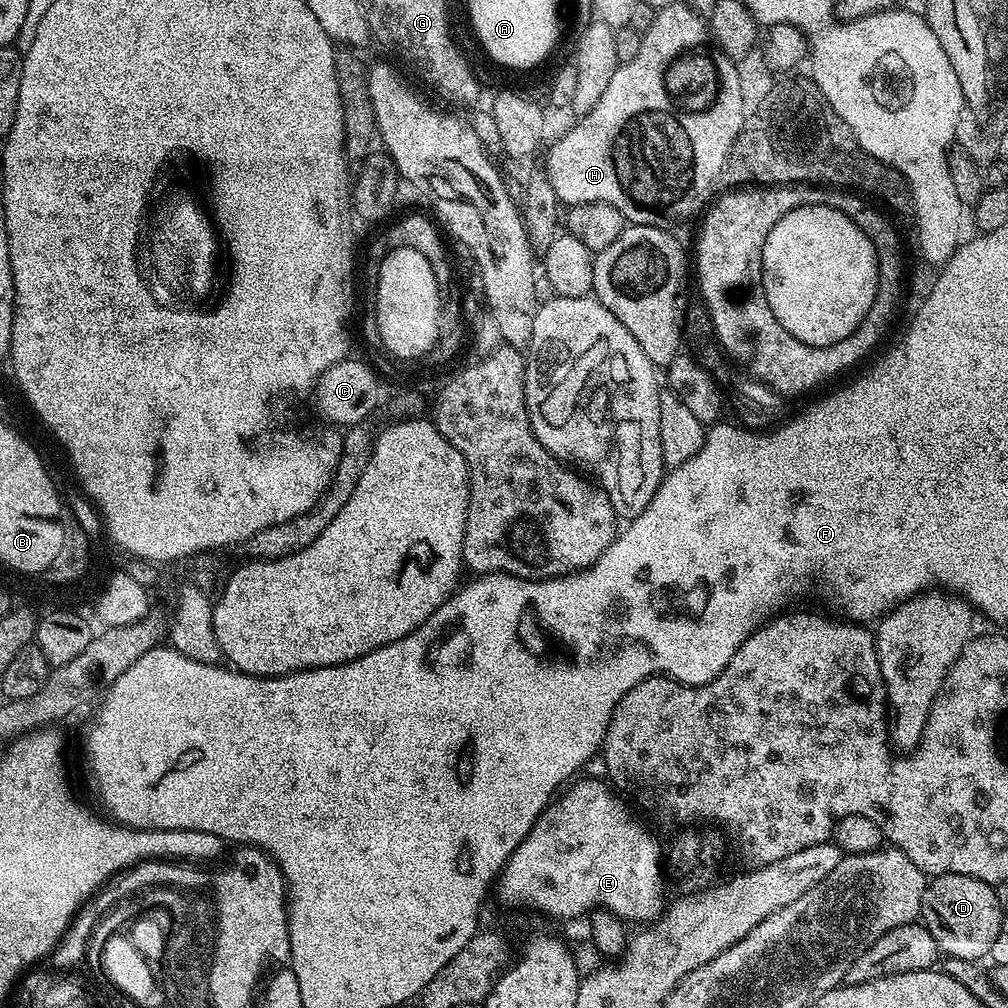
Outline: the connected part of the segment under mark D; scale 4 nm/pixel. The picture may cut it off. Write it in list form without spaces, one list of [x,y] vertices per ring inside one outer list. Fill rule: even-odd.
[[[946,874],[945,876],[931,877],[927,881],[919,919],[924,927],[930,930],[930,934],[935,938],[937,946],[940,947],[940,951],[945,957],[980,962],[983,961],[983,956],[985,959],[991,953],[994,946],[994,937],[998,935],[1001,915],[996,890],[993,885],[962,874]]]

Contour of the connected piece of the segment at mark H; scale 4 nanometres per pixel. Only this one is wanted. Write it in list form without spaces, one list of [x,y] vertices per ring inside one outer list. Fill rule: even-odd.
[[[670,2],[659,9],[654,26],[642,35],[638,58],[617,67],[594,110],[579,117],[577,124],[549,150],[546,175],[561,205],[606,202],[618,209],[625,221],[665,230],[691,221],[692,215],[705,207],[704,199],[712,183],[719,181],[726,162],[728,82],[738,79],[737,61],[714,46],[701,13],[684,2]]]

